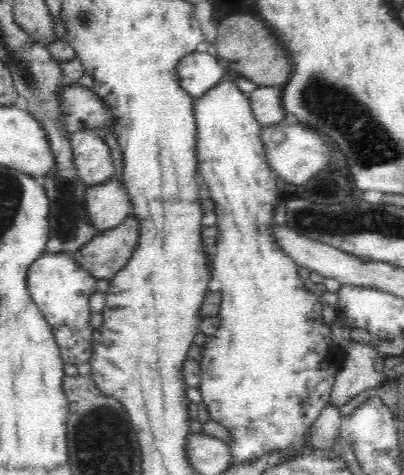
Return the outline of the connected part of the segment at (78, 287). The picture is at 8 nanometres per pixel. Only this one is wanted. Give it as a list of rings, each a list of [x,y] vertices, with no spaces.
[[[43,253],[28,268],[27,283],[32,301],[50,324],[62,361],[67,364],[90,362],[92,332],[89,323],[90,300],[95,292],[97,279],[90,275],[72,257],[72,253]]]

